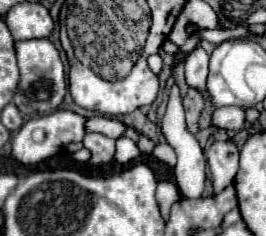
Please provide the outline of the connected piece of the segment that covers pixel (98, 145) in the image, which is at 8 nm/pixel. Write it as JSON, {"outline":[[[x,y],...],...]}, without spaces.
{"outline":[[[87,133],[83,139],[83,147],[91,151],[91,161],[93,165],[103,165],[111,163],[115,155],[115,139],[109,139],[99,133]]]}

